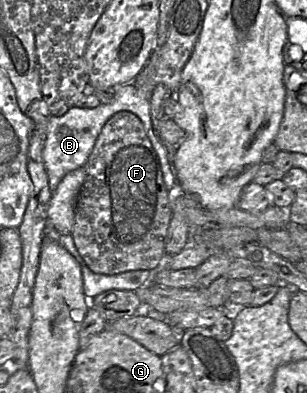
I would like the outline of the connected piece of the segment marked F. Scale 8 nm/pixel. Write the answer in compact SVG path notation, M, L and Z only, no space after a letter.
M130 111L115 113L103 126L84 167L86 178L77 198L71 235L86 265L94 273L104 275L157 270L166 253L173 210L171 193L166 188L160 160L141 120Z

